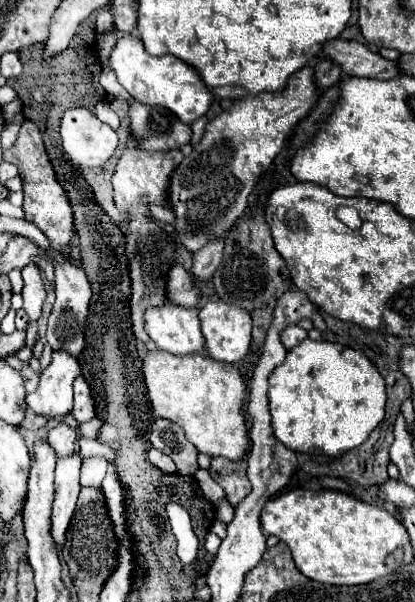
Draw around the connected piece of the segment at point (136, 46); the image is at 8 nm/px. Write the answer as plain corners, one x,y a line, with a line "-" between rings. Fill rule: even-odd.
123,35
117,45
113,47
109,59
105,61
107,67
111,67
117,75
117,81
129,91
129,95
145,105
161,105
171,109
181,123
193,123
201,115
207,113
213,95
205,89
203,81
199,79
197,71
187,67
187,63
181,63
181,59
163,55
153,57
145,51
143,41
137,35

